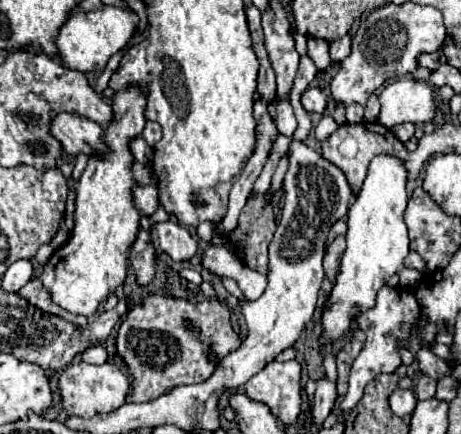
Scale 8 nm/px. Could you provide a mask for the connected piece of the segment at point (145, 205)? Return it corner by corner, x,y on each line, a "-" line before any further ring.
139,183
134,184
136,188
132,188
132,200
134,200
134,206
150,216
154,210
156,210
156,204
158,204
158,190
153,185
141,186

